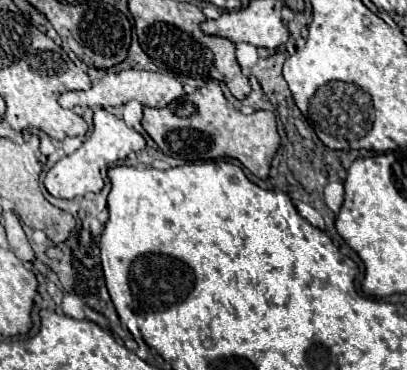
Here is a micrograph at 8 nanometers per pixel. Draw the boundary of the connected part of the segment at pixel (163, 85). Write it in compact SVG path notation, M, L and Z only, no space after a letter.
M121 70L121 72L109 72L105 74L91 90L87 92L65 92L59 96L59 104L63 108L73 108L73 106L121 106L127 104L129 100L137 100L143 106L153 106L153 108L163 108L171 104L173 100L181 98L185 94L183 85L179 84L177 77L173 74L162 74L159 72L147 72L147 70Z

